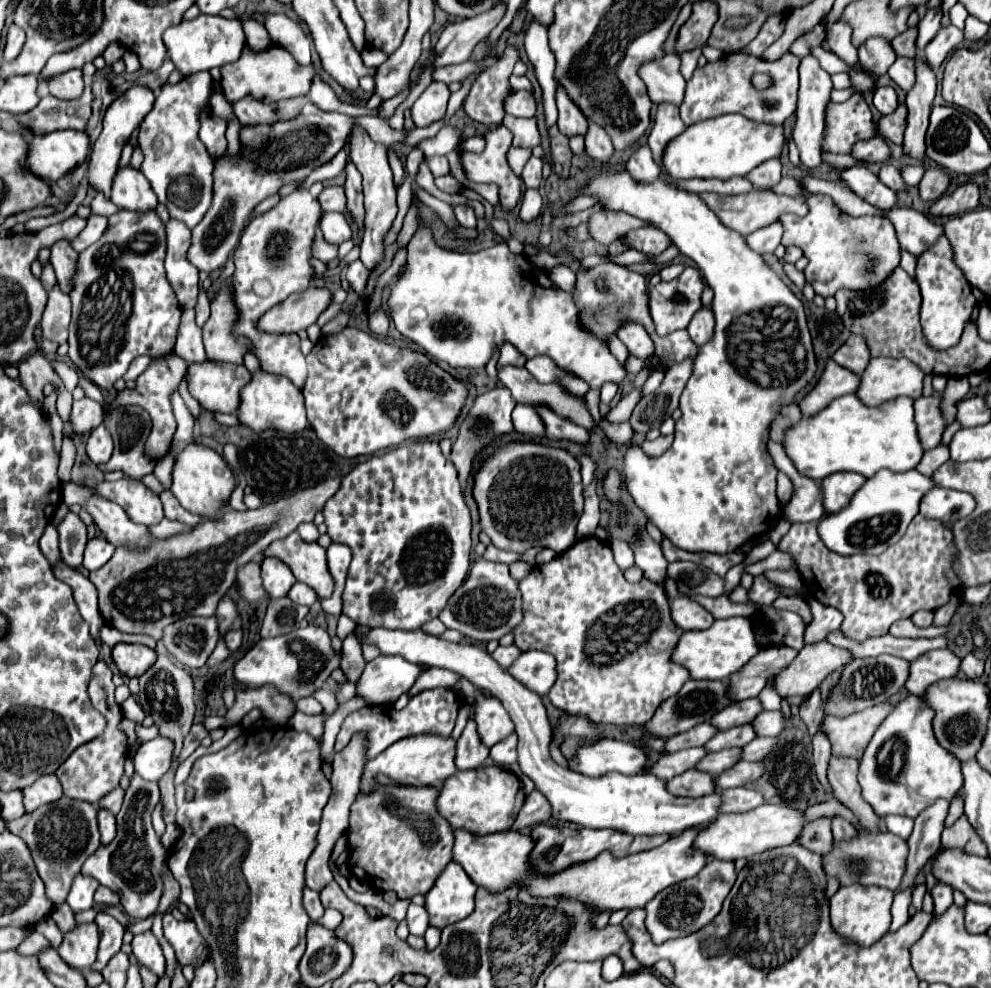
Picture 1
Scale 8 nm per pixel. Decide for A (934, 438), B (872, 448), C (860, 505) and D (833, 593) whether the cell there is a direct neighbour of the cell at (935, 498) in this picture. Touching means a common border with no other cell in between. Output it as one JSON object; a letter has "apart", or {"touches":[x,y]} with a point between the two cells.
{"A":"apart","B":"apart","C":{"touches":[923,497]},"D":{"touches":[934,519]}}

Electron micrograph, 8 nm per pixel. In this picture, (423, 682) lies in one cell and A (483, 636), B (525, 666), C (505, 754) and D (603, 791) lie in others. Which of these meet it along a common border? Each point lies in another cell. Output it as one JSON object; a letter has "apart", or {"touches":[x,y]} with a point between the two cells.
{"A":"apart","B":"apart","C":"apart","D":{"touches":[448,669]}}

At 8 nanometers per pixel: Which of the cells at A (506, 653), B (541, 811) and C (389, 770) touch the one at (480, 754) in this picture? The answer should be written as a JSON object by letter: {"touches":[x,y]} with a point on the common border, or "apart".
{"A":"apart","B":"apart","C":{"touches":[455,755]}}

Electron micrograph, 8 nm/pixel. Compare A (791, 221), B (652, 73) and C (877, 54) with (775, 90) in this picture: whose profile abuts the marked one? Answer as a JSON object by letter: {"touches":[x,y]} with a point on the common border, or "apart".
{"A":"apart","B":{"touches":[684,94]},"C":"apart"}

